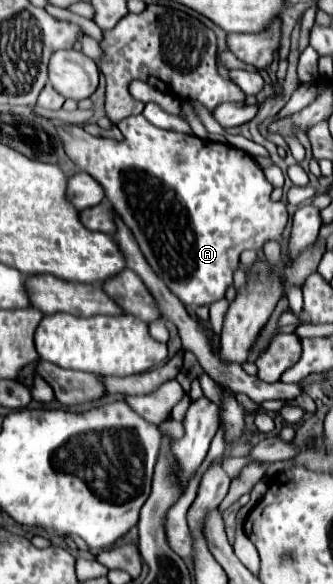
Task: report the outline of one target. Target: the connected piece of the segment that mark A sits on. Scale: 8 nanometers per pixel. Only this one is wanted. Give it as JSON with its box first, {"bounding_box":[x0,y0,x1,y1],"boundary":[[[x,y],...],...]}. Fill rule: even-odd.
{"bounding_box":[57,115,285,307],"boundary":[[[143,115],[127,117],[117,127],[125,135],[121,143],[89,135],[69,123],[57,131],[67,157],[103,187],[105,199],[131,229],[145,259],[171,293],[189,307],[223,299],[241,251],[261,249],[267,239],[283,241],[285,203],[271,201],[273,187],[263,171],[249,153],[233,145],[159,129]]]}

